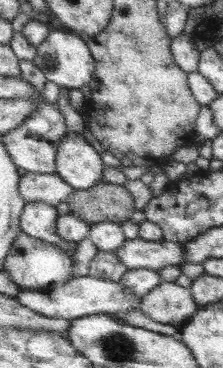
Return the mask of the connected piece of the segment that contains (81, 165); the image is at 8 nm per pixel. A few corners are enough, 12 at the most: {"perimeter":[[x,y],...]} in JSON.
{"perimeter":[[79,134],[59,146],[57,174],[77,192],[103,178],[101,154]]}

